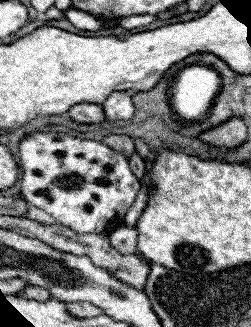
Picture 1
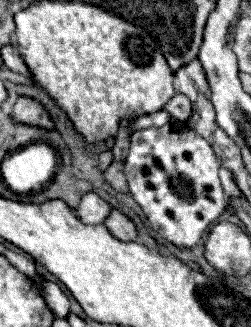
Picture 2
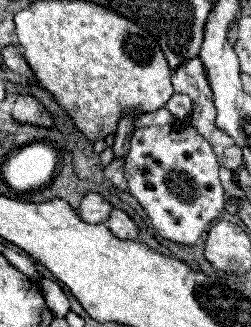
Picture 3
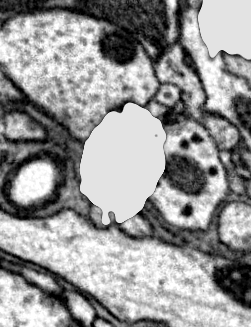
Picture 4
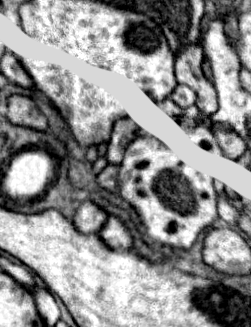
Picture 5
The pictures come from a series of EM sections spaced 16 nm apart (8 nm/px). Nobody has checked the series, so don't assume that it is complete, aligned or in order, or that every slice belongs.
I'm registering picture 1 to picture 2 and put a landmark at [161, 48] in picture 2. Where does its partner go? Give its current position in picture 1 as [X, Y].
[177, 274]

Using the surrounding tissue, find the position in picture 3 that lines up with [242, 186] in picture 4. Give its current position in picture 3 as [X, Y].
[236, 206]

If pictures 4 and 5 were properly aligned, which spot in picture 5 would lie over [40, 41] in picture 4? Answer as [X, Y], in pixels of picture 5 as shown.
[64, 26]

